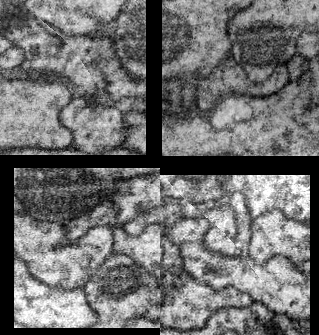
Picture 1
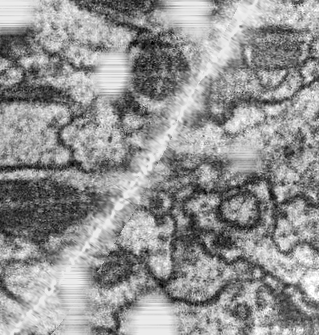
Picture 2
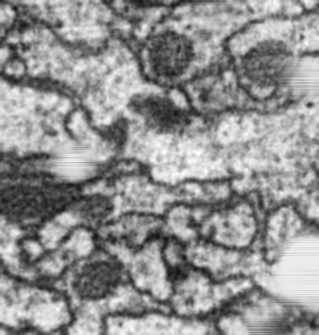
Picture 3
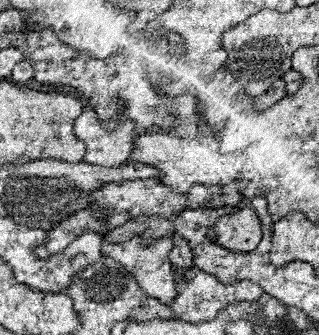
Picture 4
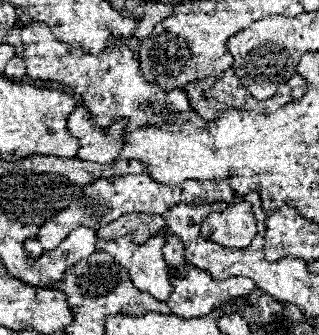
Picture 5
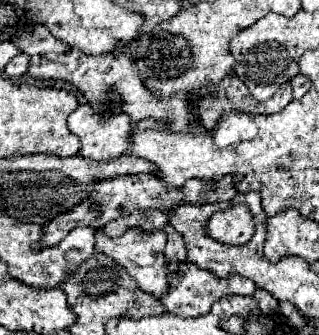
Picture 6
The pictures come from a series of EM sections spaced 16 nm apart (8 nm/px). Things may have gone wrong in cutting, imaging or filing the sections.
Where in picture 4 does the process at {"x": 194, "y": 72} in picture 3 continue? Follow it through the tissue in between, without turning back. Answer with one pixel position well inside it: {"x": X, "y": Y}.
{"x": 175, "y": 49}

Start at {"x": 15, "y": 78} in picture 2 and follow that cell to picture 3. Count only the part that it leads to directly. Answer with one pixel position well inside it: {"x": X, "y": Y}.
{"x": 15, "y": 69}

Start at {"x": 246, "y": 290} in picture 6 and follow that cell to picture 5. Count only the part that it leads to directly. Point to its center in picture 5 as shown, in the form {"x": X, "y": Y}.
{"x": 194, "y": 294}

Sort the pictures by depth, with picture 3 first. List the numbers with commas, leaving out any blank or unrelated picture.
3, 5, 4, 6, 1, 2

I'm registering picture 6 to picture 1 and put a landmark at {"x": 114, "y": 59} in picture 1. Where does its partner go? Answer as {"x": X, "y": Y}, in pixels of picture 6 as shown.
{"x": 134, "y": 79}

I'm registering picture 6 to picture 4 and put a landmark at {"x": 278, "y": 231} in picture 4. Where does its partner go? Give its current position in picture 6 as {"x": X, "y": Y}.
{"x": 272, "y": 226}

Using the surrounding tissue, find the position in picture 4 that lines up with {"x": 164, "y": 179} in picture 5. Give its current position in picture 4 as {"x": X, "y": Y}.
{"x": 170, "y": 184}

